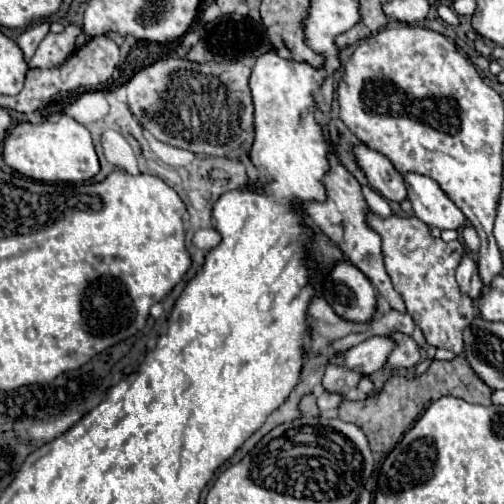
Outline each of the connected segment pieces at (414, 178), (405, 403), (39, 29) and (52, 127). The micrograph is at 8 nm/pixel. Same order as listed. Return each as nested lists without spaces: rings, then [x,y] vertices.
[[[406,172],[402,178],[412,210],[422,222],[440,230],[458,230],[464,226],[466,218],[462,210],[444,194],[436,180],[414,172]]]
[[[456,356],[454,360],[446,360],[446,362],[432,360],[430,368],[420,378],[408,380],[402,376],[392,376],[380,392],[370,394],[364,400],[358,400],[358,402],[342,400],[338,406],[338,418],[344,422],[356,424],[366,434],[370,448],[374,452],[390,452],[400,442],[402,434],[420,416],[420,412],[426,410],[428,402],[438,400],[442,396],[456,396],[472,404],[490,406],[490,394],[492,390],[486,388],[486,384],[482,384],[478,376],[474,376],[474,372],[470,372],[470,364],[466,364],[466,358]]]
[[[42,22],[42,24],[36,24],[36,26],[26,28],[26,30],[16,38],[16,44],[18,44],[18,48],[22,50],[26,62],[30,62],[30,58],[34,56],[38,44],[42,42],[42,38],[44,38],[46,34],[48,34],[48,24]]]
[[[63,112],[49,115],[38,126],[16,124],[4,142],[2,156],[16,172],[42,182],[86,182],[100,172],[90,132]]]

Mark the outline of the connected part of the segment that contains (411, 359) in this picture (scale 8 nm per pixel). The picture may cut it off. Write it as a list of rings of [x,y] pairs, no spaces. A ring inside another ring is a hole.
[[[396,330],[392,332],[392,338],[394,338],[396,346],[386,360],[386,366],[388,368],[412,368],[412,366],[416,366],[422,356],[420,356],[420,348],[414,342],[414,338],[406,336],[402,332],[396,332]]]

